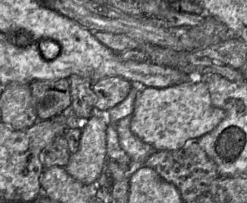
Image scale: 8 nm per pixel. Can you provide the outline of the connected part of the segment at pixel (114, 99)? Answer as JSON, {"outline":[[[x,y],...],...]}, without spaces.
{"outline":[[[121,76],[103,77],[93,83],[95,111],[105,113],[122,102],[131,90],[132,82]]]}

